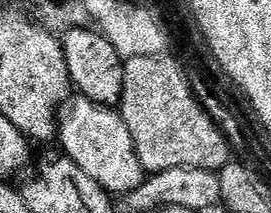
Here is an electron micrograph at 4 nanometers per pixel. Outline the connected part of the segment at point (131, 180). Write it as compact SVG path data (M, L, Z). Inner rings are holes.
M71 99L58 121L57 139L62 140L61 151L107 193L125 194L142 185L144 169L134 149L132 134L128 134L128 126L122 121L121 111L90 100Z

